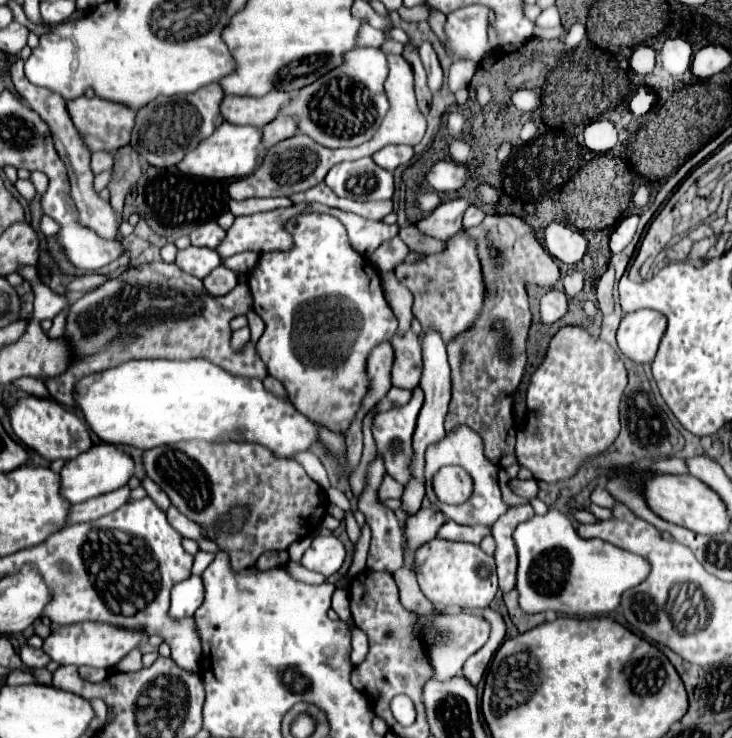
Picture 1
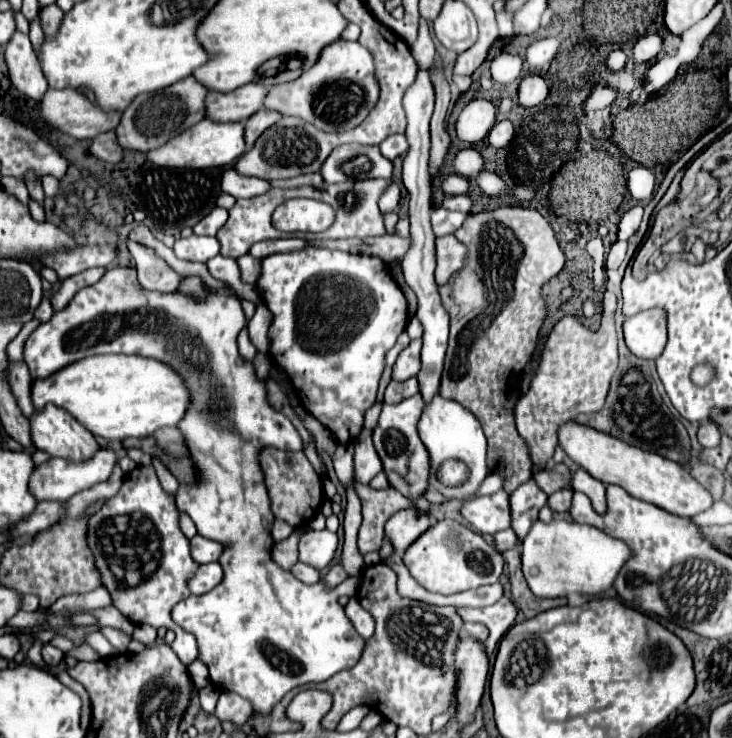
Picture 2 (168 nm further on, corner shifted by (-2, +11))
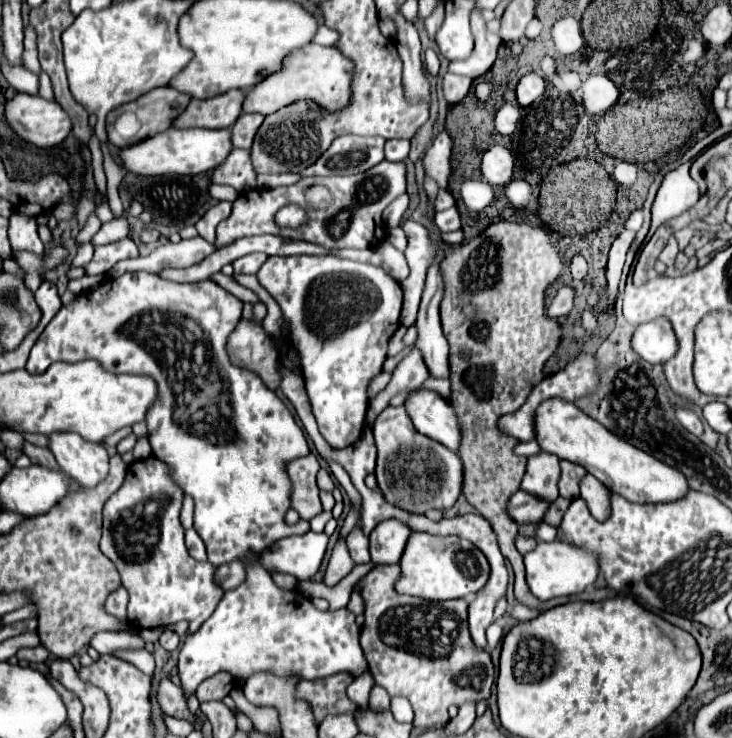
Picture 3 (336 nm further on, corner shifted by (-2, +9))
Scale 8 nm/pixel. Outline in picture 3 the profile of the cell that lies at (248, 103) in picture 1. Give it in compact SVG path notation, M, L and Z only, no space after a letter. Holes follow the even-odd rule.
M232 89L212 99L192 99L188 109L174 121L174 127L232 127L242 113L246 91Z

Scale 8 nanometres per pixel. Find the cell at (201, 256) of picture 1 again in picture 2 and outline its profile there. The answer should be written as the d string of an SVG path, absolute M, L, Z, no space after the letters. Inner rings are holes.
M192 235L188 239L178 239L174 243L174 253L176 253L178 259L206 263L208 259L212 259L212 257L216 257L220 253L220 245L218 245L216 237Z

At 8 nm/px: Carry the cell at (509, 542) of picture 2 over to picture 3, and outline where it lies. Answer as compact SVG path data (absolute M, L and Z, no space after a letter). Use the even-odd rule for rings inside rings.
M516 535L516 549L526 555L528 551L532 551L536 547L536 539L534 537L524 537L524 535Z

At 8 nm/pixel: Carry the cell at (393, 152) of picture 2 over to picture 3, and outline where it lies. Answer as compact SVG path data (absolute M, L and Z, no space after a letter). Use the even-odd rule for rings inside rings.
M390 139L386 141L386 159L388 161L404 161L410 151L410 141L406 139Z

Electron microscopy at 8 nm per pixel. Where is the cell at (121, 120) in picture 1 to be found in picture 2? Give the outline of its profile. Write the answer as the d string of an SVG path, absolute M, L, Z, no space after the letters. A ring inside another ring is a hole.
M48 89L44 93L44 97L38 103L38 111L40 117L54 129L74 137L74 139L90 139L98 133L104 131L112 131L118 121L120 121L120 113L112 111L112 113L104 113L102 109L98 109L96 105L92 105L80 91L76 89Z

